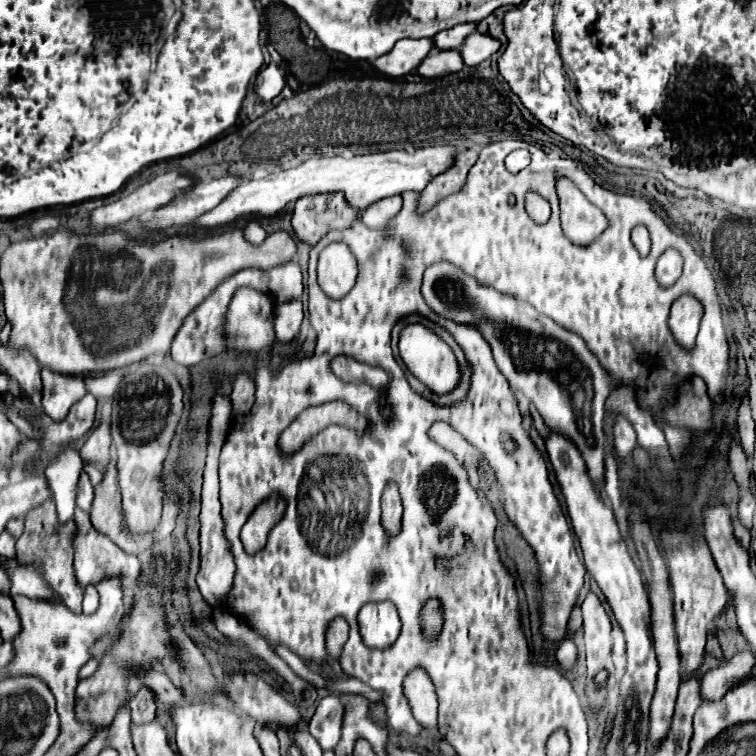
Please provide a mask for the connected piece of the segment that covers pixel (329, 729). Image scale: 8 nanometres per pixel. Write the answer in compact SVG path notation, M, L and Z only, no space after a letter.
M328 695L316 707L316 713L310 721L310 733L326 751L338 745L340 727L342 727L342 703L338 701L336 695Z

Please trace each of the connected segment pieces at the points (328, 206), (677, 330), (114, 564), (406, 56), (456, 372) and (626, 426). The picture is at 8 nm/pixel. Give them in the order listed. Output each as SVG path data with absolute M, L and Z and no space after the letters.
M310 195L296 203L292 227L298 239L316 245L328 231L348 229L354 217L356 211L344 203L342 195Z
M688 293L688 295L682 295L674 301L668 325L670 325L670 331L672 331L674 339L684 349L694 347L696 333L698 333L702 317L704 317L704 307L694 295Z
M76 509L76 515L74 515L74 523L76 523L76 533L74 533L74 573L76 573L76 579L78 579L78 585L80 587L86 587L90 583L98 583L100 579L104 577L114 577L114 575L120 575L124 573L124 577L128 577L128 585L136 585L140 573L142 573L142 563L136 555L128 555L124 553L116 543L112 543L104 533L96 531L94 525L90 523L90 517Z
M402 39L396 47L372 63L372 67L386 77L404 77L412 73L420 61L430 53L432 39Z
M412 323L408 329L410 329L408 333L404 333L404 331L400 333L400 343L398 343L400 357L402 357L404 365L408 367L408 371L436 395L446 395L452 389L456 389L462 373L460 373L460 365L456 361L454 351L450 349L450 345L446 345L432 329L424 327L422 323Z
M624 415L614 417L614 451L618 457L628 457L636 447L636 431Z

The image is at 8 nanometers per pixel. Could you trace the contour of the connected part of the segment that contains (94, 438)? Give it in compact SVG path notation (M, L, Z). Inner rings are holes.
M102 423L98 429L94 429L88 435L84 447L80 449L80 455L86 463L106 467L108 461L110 461L110 445L112 445L110 427L106 423Z

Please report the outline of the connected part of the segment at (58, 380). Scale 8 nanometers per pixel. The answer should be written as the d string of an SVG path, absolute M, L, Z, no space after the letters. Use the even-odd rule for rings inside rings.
M42 369L41 379L44 383L44 389L42 389L44 411L56 421L62 421L66 417L70 405L86 395L84 377L80 377L80 375Z

